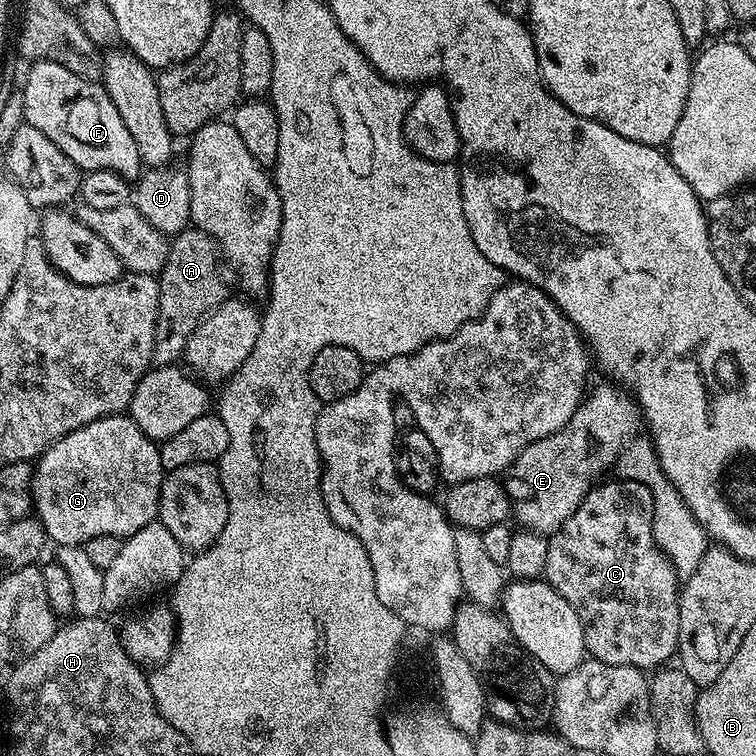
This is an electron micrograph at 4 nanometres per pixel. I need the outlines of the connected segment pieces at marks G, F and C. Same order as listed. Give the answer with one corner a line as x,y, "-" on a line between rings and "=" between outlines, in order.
127,414
103,416
101,420
95,420
86,426
82,426
78,430
74,430
70,434
66,434
58,442
51,444
35,461
34,475
32,477
34,516
35,519
40,521
40,525
44,527
45,537
47,537
51,543
53,540
53,545
56,546
66,544
79,544
82,546
90,538
98,538
98,534
110,534
111,536
127,538
135,534
138,530
142,530
142,526
153,523
153,521
157,519
160,511
160,487
164,484
165,475
166,473
162,466
162,458
160,457
160,449
157,441
151,440
146,434
142,434
142,430
138,430
138,426
132,421
131,416
=
38,60
29,68
32,69
29,70
28,77
24,80
24,89
19,93
24,103
24,123
34,126
34,130
42,130
42,134
46,134
46,138
50,138
50,142
54,142
54,146
58,146
58,150
62,150
62,154
66,154
66,158
70,158
70,162
74,162
77,168
84,172
93,172
101,168
102,170
114,170
114,174
122,174
122,178
126,178
130,182
139,180
142,175
142,165
138,152
138,142
134,142
130,130
126,130
126,122
122,122
122,117
118,115
114,102
110,102
110,94
106,94
103,83
78,77
73,71
54,61
=
611,479
593,486
586,498
582,498
578,510
566,518
557,532
548,536
543,579
558,590
558,594
570,602
574,614
578,614
584,631
584,646
591,659
614,666
656,670
667,665
680,646
678,618
682,580
671,560
654,542
650,490
637,480

